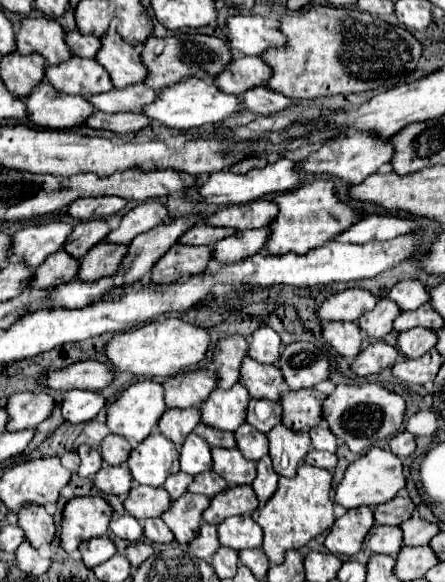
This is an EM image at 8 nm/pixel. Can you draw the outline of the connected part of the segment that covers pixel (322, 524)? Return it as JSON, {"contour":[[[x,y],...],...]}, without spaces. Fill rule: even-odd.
{"contour":[[[304,464],[302,468],[298,468],[298,474],[294,478],[280,478],[274,496],[254,510],[252,518],[264,530],[262,550],[266,552],[272,564],[282,564],[286,550],[298,550],[318,534],[330,532],[336,520],[330,490],[332,490],[332,472]]]}

